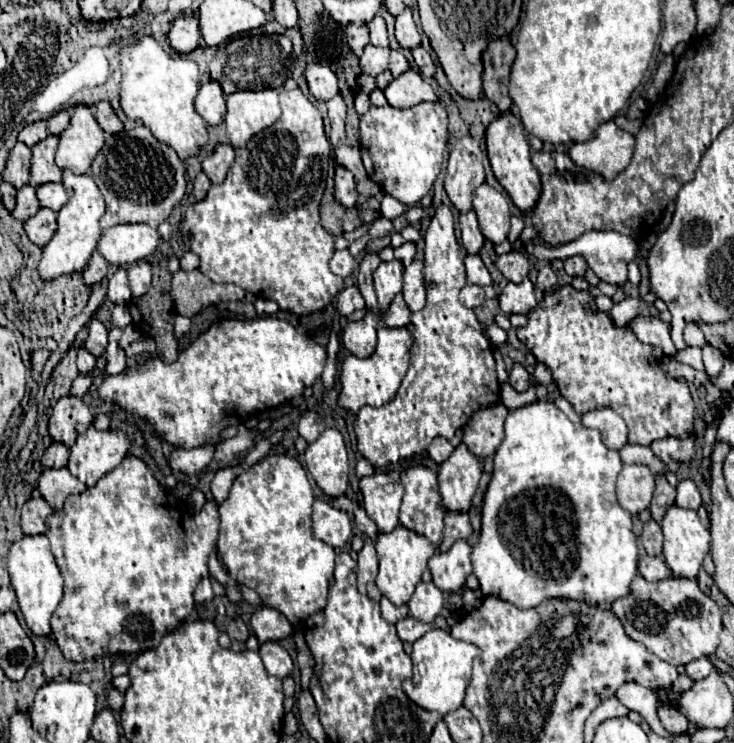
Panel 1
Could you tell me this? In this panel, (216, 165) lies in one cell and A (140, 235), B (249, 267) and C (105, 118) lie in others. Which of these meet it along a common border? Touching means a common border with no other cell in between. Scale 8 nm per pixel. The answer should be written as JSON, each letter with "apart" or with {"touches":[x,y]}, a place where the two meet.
{"A":"apart","B":{"touches":[228,170]},"C":"apart"}

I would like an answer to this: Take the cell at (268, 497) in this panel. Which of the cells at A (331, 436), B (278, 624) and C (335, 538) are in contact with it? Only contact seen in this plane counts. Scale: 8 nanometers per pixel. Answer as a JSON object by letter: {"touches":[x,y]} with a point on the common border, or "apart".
{"A":{"touches":[308,474]},"B":{"touches":[281,613]},"C":{"touches":[313,530]}}

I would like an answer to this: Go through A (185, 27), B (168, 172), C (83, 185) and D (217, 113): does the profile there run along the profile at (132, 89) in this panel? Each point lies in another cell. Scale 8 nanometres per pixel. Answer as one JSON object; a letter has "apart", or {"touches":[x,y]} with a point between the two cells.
{"A":{"touches":[180,53]},"B":{"touches":[161,140]},"C":"apart","D":{"touches":[197,111]}}

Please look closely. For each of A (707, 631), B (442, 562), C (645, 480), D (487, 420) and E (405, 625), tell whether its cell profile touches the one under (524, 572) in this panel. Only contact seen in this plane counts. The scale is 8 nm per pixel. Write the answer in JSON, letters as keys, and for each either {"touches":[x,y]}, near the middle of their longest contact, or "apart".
{"A":{"touches":[628,593]},"B":{"touches":[470,559]},"C":{"touches":[616,493]},"D":{"touches":[504,433]},"E":"apart"}

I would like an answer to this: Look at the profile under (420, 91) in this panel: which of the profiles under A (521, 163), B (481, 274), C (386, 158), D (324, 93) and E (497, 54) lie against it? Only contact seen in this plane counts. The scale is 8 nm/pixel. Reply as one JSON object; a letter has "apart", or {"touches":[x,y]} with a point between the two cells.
{"A":"apart","B":"apart","C":{"touches":[412,105]},"D":"apart","E":"apart"}

